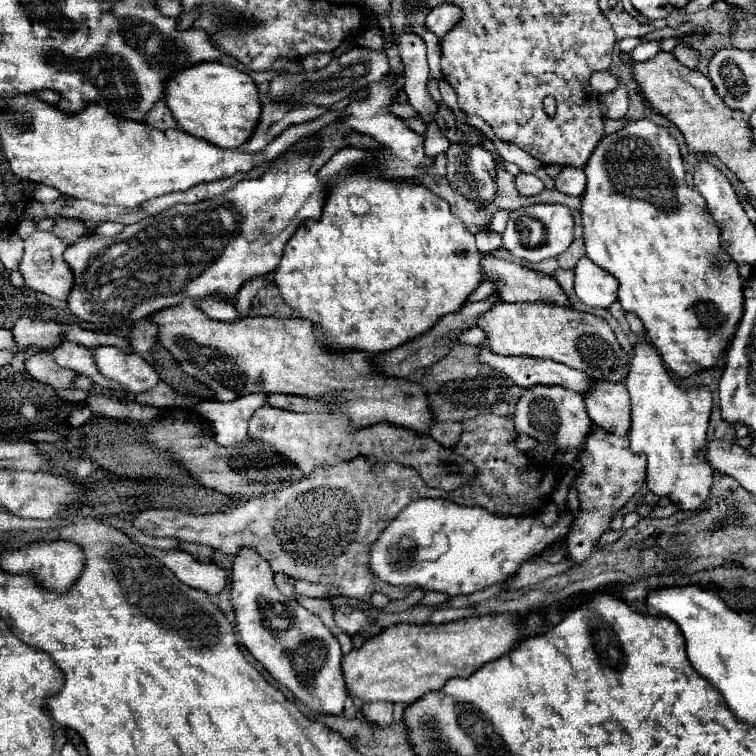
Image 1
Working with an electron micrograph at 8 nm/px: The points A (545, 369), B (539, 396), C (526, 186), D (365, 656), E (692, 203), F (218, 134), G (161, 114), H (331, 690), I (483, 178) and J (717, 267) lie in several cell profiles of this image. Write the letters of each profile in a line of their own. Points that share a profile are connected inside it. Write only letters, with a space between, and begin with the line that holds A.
A
B
C
D
E J
F
G
H
I

